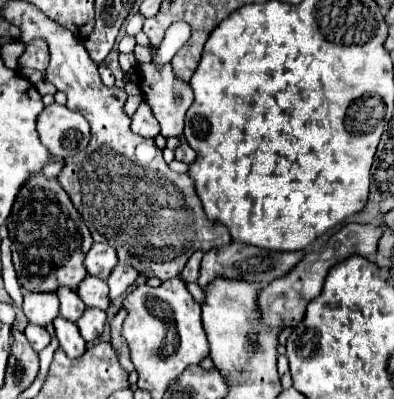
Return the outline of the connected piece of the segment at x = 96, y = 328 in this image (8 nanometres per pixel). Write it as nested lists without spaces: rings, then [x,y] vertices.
[[[87,308],[87,310],[85,310],[85,314],[77,320],[77,326],[79,326],[81,336],[83,336],[87,342],[97,340],[97,338],[99,338],[99,334],[103,332],[105,320],[107,320],[107,314],[105,314],[103,310]]]

